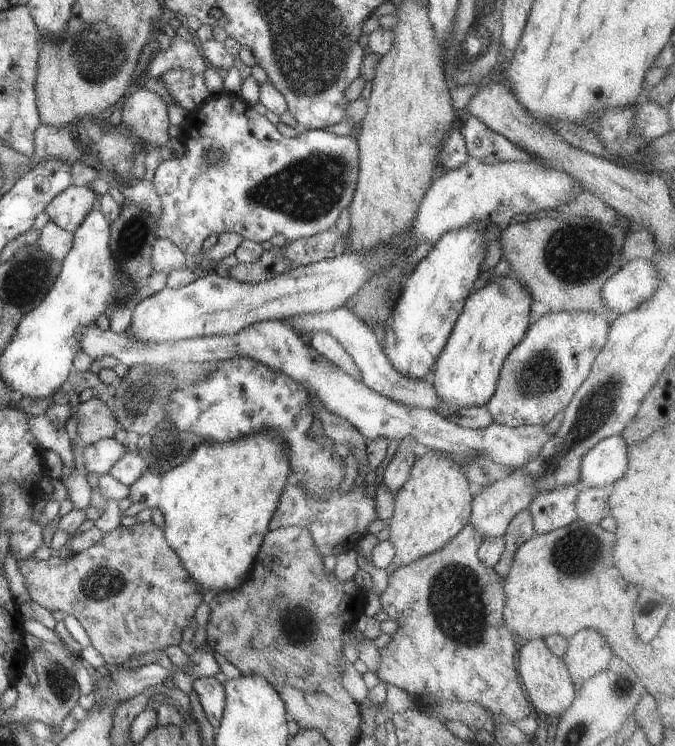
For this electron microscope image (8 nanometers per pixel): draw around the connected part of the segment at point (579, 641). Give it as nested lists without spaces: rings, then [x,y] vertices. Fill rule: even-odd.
[[[583,629],[568,640],[562,660],[568,668],[573,685],[580,688],[586,680],[605,670],[615,657],[597,631]]]

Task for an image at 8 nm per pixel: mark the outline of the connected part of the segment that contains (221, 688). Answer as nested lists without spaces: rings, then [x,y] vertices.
[[[202,677],[198,681],[198,689],[208,722],[218,729],[227,704],[225,686],[215,677]]]

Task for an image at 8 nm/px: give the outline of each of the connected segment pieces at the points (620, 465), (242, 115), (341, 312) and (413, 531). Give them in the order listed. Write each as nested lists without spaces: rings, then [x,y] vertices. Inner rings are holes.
[[[621,434],[598,442],[581,461],[581,483],[585,487],[612,485],[627,472],[628,452]]]
[[[220,93],[216,96],[211,96],[207,102],[204,102],[196,111],[190,111],[185,119],[187,123],[185,154],[180,157],[162,162],[155,171],[153,177],[153,186],[157,196],[160,198],[161,214],[156,216],[155,224],[157,230],[155,236],[157,238],[166,238],[171,241],[187,258],[191,255],[196,255],[201,252],[204,241],[212,235],[220,235],[223,233],[234,232],[242,236],[242,239],[247,239],[256,243],[263,243],[272,238],[276,234],[283,234],[288,242],[296,241],[297,239],[309,238],[321,231],[335,228],[336,220],[338,220],[342,210],[349,208],[353,200],[353,195],[356,191],[356,184],[359,174],[359,147],[356,138],[352,136],[337,136],[331,134],[324,129],[301,130],[300,135],[288,134],[288,132],[278,131],[277,126],[272,124],[266,116],[261,116],[255,112],[252,106],[249,106],[246,101],[236,95],[228,95]],[[210,147],[224,147],[227,156],[224,161],[220,162],[220,166],[208,167],[205,164],[205,153]]]
[[[341,307],[332,311],[303,313],[282,321],[286,322],[287,326],[291,326],[298,336],[323,332],[334,337],[346,349],[346,352],[353,357],[354,363],[362,373],[363,384],[374,390],[378,395],[407,406],[436,411],[443,416],[444,413],[437,410],[439,399],[434,386],[428,384],[429,378],[410,379],[399,374],[384,355],[383,348],[378,342],[378,336],[374,334],[373,328],[350,309]]]
[[[429,451],[416,458],[408,481],[395,495],[394,514],[388,522],[388,541],[395,549],[390,570],[429,556],[451,542],[470,523],[474,496],[475,490],[466,478],[464,469],[446,454]]]

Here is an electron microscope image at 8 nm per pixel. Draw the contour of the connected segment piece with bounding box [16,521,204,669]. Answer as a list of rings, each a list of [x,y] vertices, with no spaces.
[[[152,521],[136,523],[132,527],[122,527],[120,525],[117,528],[114,528],[114,530],[103,533],[102,539],[91,548],[88,548],[88,550],[84,550],[79,554],[74,553],[67,559],[53,556],[49,560],[40,561],[34,558],[34,556],[30,556],[28,559],[16,563],[16,565],[18,566],[20,573],[24,575],[24,581],[26,581],[30,599],[35,604],[38,604],[47,610],[61,610],[78,619],[83,630],[88,634],[88,637],[90,637],[92,647],[96,648],[104,658],[107,669],[118,665],[123,666],[133,655],[140,655],[140,653],[153,651],[162,652],[162,650],[166,649],[168,646],[179,645],[184,630],[188,626],[193,625],[192,618],[195,616],[196,610],[201,605],[204,596],[204,590],[200,589],[192,581],[188,572],[183,568],[180,558],[168,545],[168,542],[165,540],[165,531],[154,525]]]

